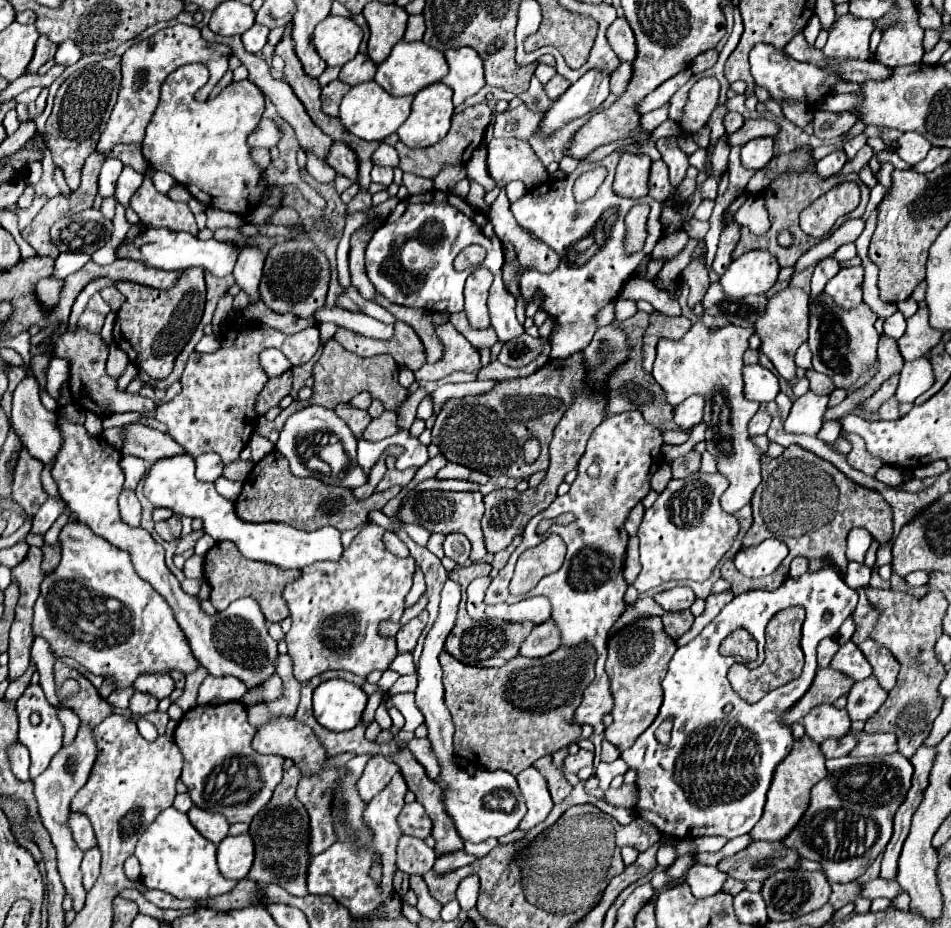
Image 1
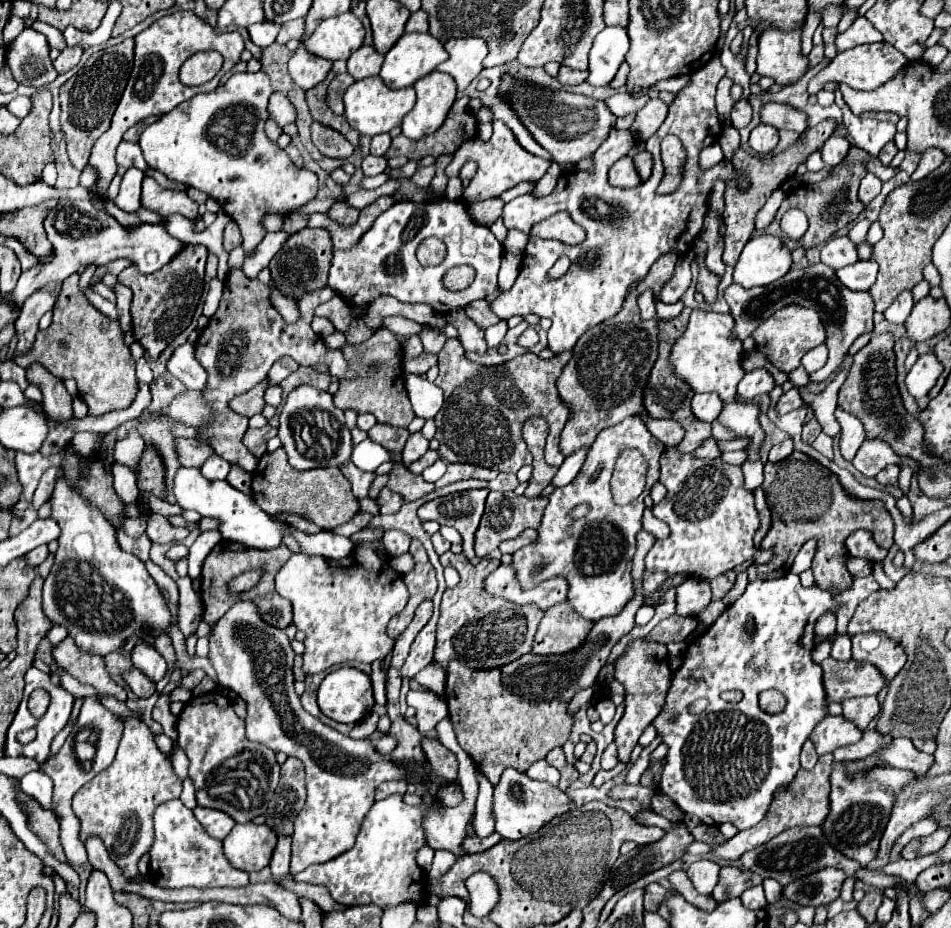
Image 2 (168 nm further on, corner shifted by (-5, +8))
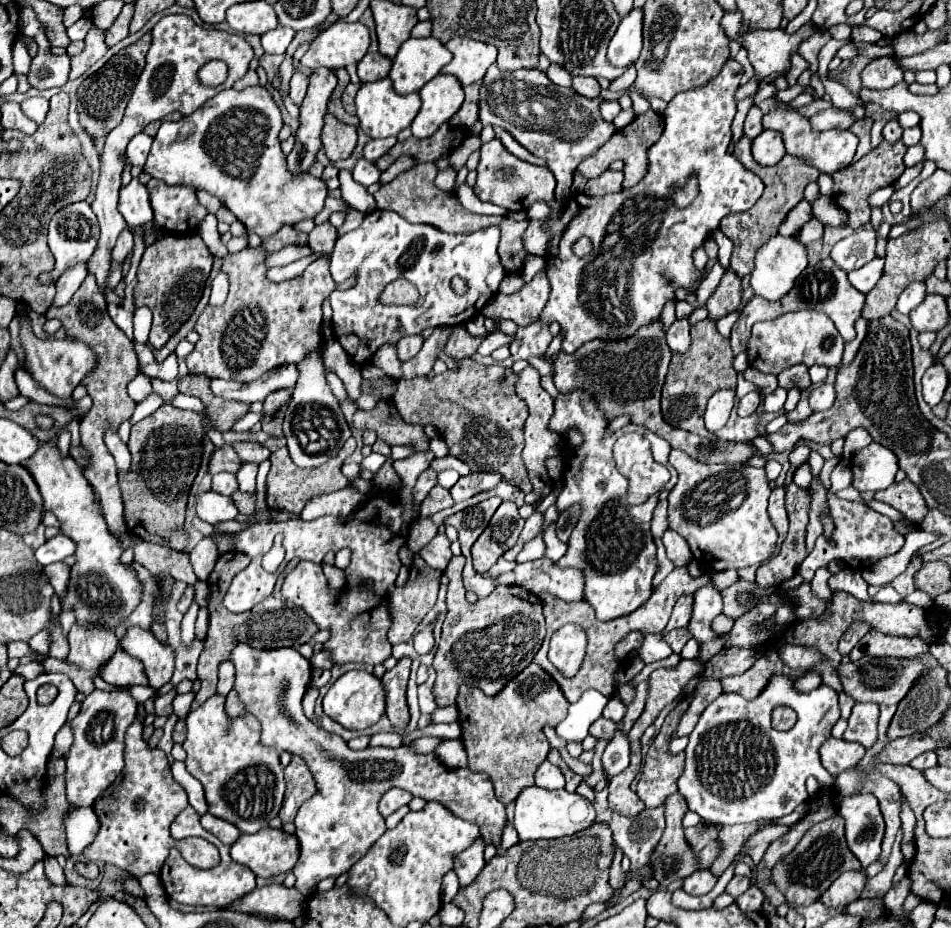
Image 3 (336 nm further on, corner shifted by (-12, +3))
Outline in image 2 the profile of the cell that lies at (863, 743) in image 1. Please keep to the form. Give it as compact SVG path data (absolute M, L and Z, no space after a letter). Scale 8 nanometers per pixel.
M893 738L893 744L889 744L889 748L879 752L879 756L889 766L909 770L915 776L925 776L929 772L929 768L933 766L933 756L915 752L909 738Z

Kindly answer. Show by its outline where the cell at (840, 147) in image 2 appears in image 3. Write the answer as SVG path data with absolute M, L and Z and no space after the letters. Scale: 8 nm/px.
M774 109L770 113L764 115L764 129L774 129L782 135L784 145L786 145L786 153L790 155L802 155L802 159L814 167L818 167L822 173L834 173L840 171L844 167L848 167L854 159L856 153L856 145L858 145L858 137L848 131L848 129L830 129L830 131L810 131L810 129L802 129L800 127L810 127L808 119L802 117L800 113L790 113L784 109Z

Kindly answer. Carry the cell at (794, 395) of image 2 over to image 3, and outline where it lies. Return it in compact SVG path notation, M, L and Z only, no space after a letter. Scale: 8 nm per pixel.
M820 385L808 391L808 405L812 407L812 411L824 411L834 403L834 397L834 385Z

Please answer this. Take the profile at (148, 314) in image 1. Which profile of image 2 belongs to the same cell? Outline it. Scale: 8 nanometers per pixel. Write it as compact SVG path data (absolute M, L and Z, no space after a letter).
M189 244L169 264L165 264L165 268L153 274L143 274L135 264L131 264L117 276L121 284L133 290L133 302L131 302L133 336L151 358L157 358L167 348L167 344L191 324L193 312L203 292L205 260L207 260L207 248L201 244Z

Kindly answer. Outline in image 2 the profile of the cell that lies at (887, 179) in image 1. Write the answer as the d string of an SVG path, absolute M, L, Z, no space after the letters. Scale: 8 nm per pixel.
M891 140L891 142L887 142L887 144L881 148L881 152L879 152L879 156L877 156L877 158L883 162L883 166L889 166L889 162L893 160L893 156L895 156L897 152L899 152L899 150L897 150L895 142Z

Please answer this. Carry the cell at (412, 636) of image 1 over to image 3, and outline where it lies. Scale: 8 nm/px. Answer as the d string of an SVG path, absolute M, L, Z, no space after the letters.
M402 657L394 669L386 671L382 685L386 689L386 715L394 727L408 725L408 705L406 705L406 683L410 675L410 657Z

